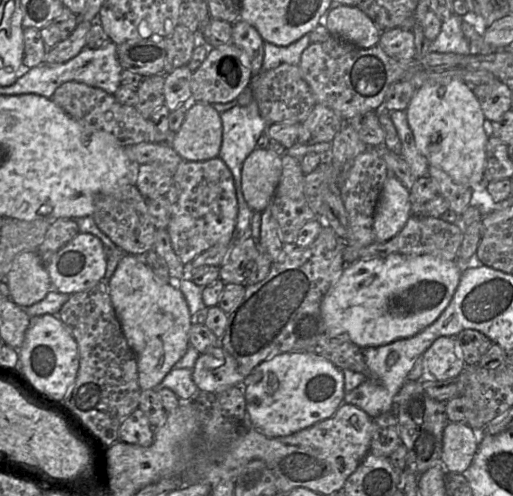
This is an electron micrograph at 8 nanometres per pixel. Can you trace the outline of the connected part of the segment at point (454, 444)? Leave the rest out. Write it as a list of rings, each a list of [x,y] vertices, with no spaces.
[[[448,422],[443,431],[440,463],[449,473],[463,474],[472,464],[479,444],[479,432],[463,423]]]

